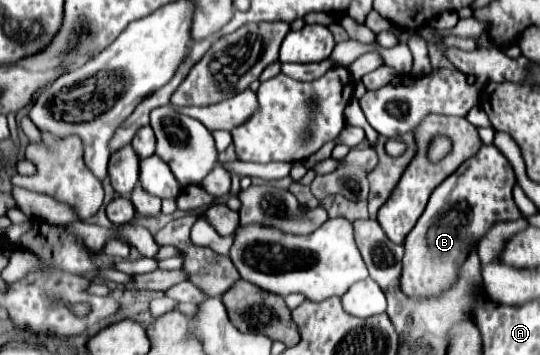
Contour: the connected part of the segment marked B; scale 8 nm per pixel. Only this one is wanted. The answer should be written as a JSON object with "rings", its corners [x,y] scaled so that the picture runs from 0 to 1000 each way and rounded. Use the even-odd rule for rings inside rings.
{"rings":[[[917,408],[891,420],[861,454],[798,544],[798,561],[772,634],[750,673],[743,814],[754,831],[806,831],[831,814],[843,763],[865,724],[869,696],[891,673],[891,656],[924,617],[961,617],[965,600],[950,572],[954,493],[935,437]]]}

